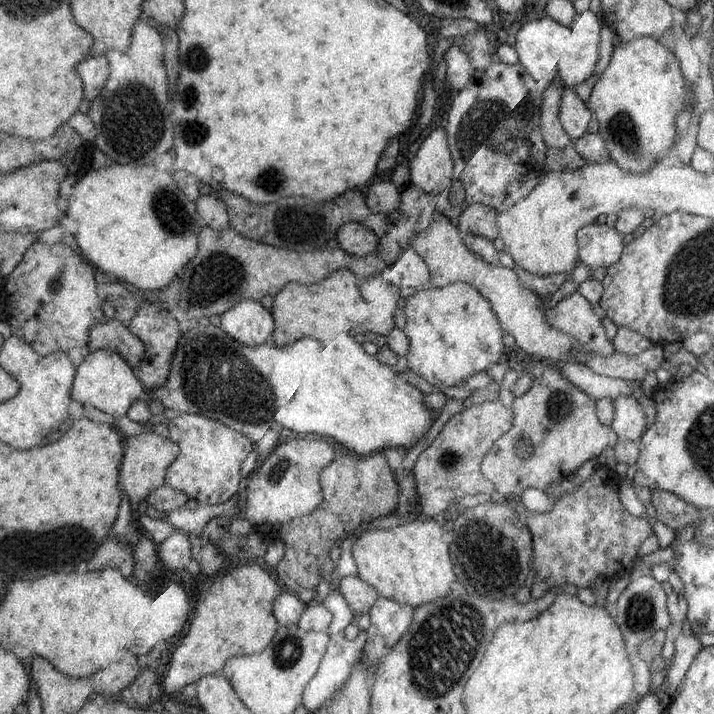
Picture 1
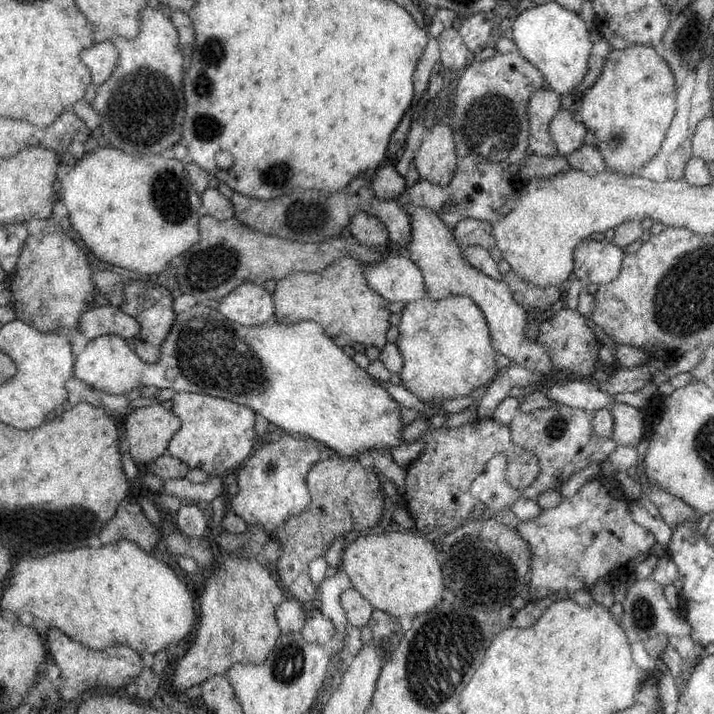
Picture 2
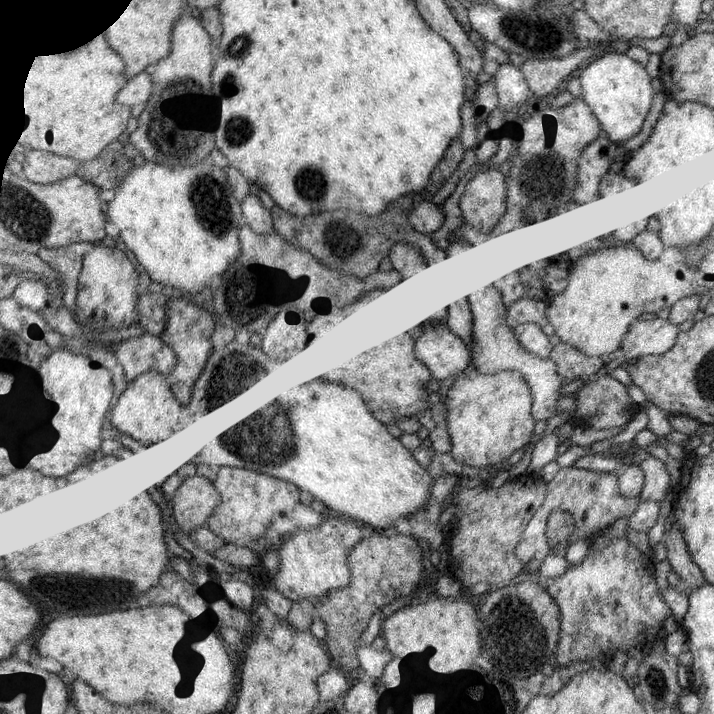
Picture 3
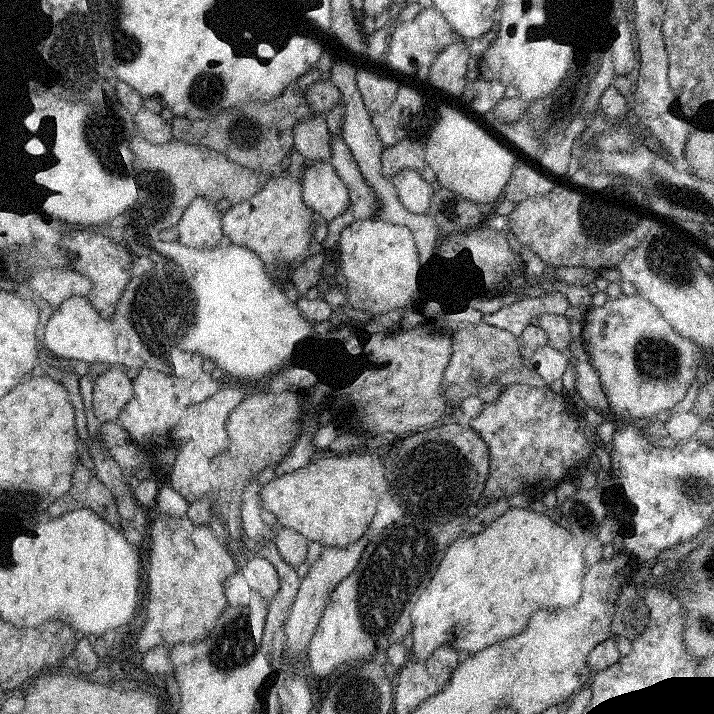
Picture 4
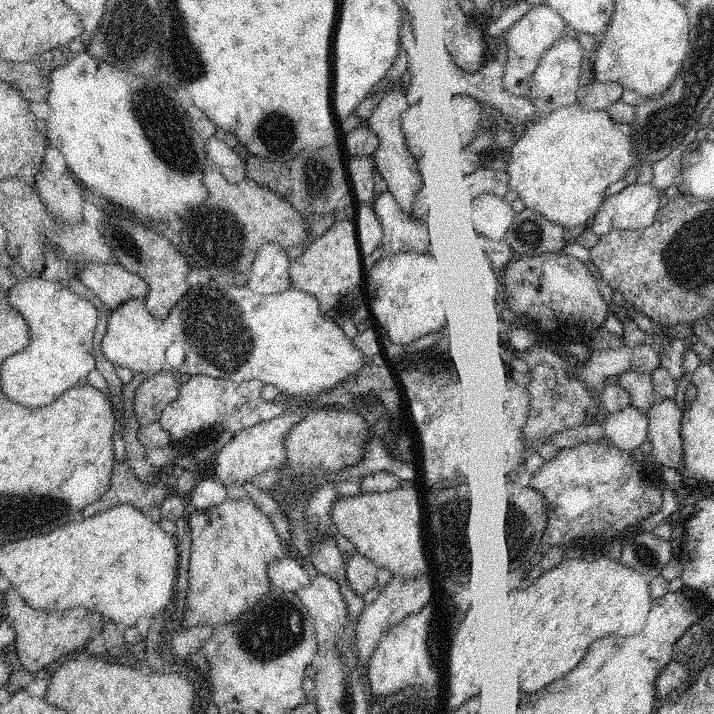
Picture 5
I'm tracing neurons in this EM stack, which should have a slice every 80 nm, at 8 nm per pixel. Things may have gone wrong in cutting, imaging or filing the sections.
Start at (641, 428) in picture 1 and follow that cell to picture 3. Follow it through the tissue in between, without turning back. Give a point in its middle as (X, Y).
(655, 488)

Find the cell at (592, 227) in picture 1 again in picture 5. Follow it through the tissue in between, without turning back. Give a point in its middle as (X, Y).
(633, 207)

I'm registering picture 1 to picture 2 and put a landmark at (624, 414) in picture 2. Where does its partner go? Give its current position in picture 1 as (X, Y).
(623, 402)

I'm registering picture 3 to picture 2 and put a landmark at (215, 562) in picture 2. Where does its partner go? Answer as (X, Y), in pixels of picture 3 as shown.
(259, 640)

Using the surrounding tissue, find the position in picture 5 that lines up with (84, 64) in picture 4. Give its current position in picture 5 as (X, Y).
(140, 47)

